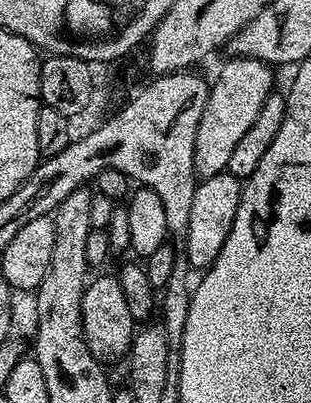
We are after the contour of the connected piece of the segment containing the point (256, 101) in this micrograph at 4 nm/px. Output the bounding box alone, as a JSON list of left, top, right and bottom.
[194,57,275,179]

